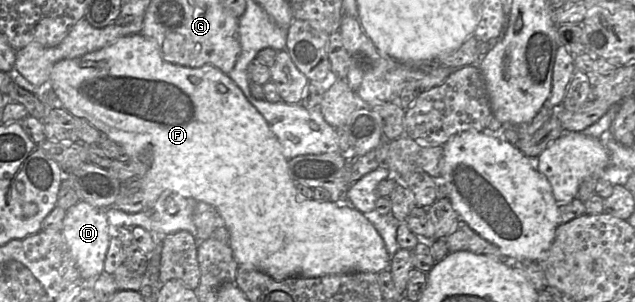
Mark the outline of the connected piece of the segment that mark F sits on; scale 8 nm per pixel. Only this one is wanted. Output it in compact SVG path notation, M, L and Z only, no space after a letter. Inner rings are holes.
M144 34L125 36L114 44L98 51L87 53L74 59L58 61L52 68L49 79L52 89L60 102L73 116L88 121L106 137L121 145L139 169L141 191L146 201L146 210L153 210L164 191L177 193L185 198L194 199L213 206L221 215L229 231L229 246L234 259L242 268L261 271L275 280L292 276L304 278L322 277L325 275L347 274L355 272L379 273L390 270L390 259L384 242L371 222L349 200L316 200L300 195L288 170L288 160L284 157L280 143L269 128L268 123L259 111L247 100L242 90L228 74L208 65L202 68L188 68L167 62L161 53L157 40Z

